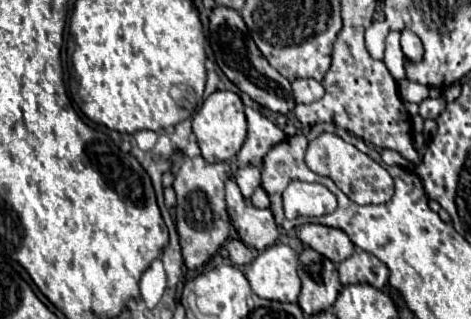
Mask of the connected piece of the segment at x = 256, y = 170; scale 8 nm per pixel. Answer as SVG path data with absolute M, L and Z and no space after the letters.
M248 166L248 168L242 168L236 172L236 184L240 186L242 190L242 196L246 200L250 200L252 192L260 186L260 166Z

